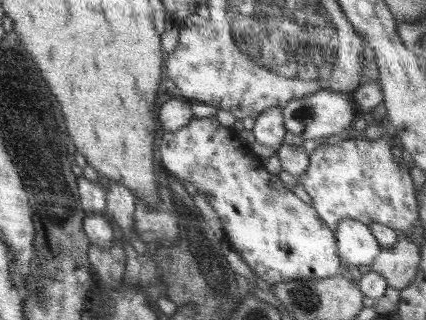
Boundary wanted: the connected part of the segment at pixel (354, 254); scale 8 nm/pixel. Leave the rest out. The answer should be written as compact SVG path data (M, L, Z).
M342 219L334 234L338 256L353 267L372 265L382 249L369 226L356 219Z

